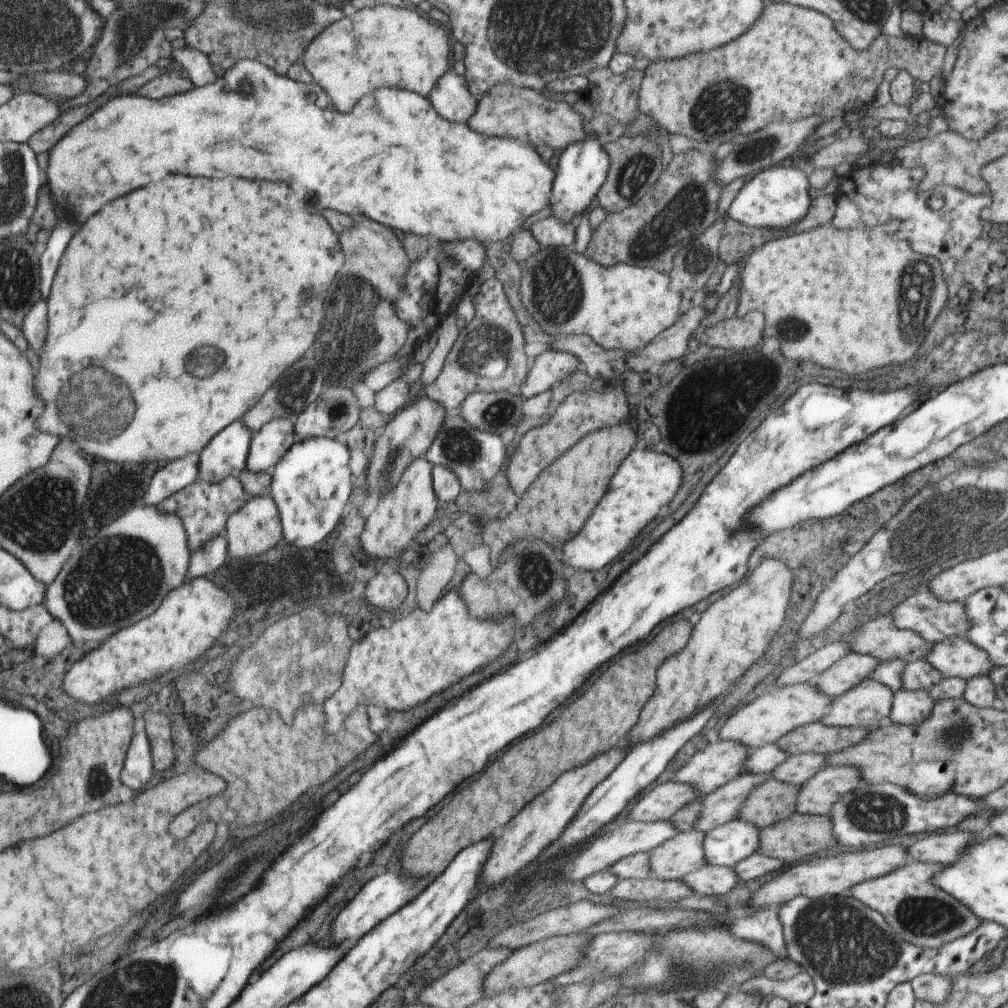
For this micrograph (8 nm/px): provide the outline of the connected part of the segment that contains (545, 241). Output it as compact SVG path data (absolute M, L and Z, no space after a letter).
M548 216L530 226L532 236L536 236L540 247L558 246L573 248L575 244L576 222L564 222L554 216Z

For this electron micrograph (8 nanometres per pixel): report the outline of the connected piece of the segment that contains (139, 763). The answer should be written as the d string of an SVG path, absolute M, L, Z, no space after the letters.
M138 732L132 738L130 753L127 755L127 765L123 767L123 781L128 788L137 792L146 786L154 774L155 764L152 764L150 744L144 732Z

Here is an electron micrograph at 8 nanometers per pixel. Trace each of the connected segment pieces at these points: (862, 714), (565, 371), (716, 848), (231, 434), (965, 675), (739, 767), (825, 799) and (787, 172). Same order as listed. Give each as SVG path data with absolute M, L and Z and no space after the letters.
M868 678L833 698L825 717L826 726L872 728L889 716L893 692L881 682Z
M546 349L536 358L532 359L528 376L525 378L524 384L520 384L520 397L529 399L530 397L539 395L540 393L550 391L554 386L558 386L562 379L570 376L578 366L579 358L564 351L555 351L554 349Z
M738 818L708 831L704 841L706 864L734 867L752 856L759 850L761 830Z
M246 422L229 425L199 453L199 480L216 483L228 476L238 477L246 469L253 440L253 431Z
M950 637L936 643L925 656L924 660L928 661L936 670L939 670L944 678L958 677L965 681L969 681L980 675L989 674L995 668L988 653L978 648L965 637Z
M731 740L708 743L677 770L674 781L692 785L699 796L705 795L742 774L751 752L745 744Z
M853 766L826 767L800 786L797 812L811 815L828 815L833 804L843 794L860 787L861 772Z
M790 162L772 166L746 179L738 196L730 204L725 218L743 223L748 227L786 228L807 216L811 206L810 188L807 169L796 168Z

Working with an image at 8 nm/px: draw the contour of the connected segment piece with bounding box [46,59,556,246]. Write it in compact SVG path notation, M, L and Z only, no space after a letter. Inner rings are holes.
M244 59L232 65L214 84L192 88L186 94L162 100L150 100L138 94L116 96L82 124L72 128L68 136L64 136L48 152L47 189L58 215L58 208L72 206L72 214L76 214L80 224L84 224L88 216L96 214L104 204L116 200L118 196L130 194L136 188L148 186L150 178L154 184L168 174L194 172L196 176L206 178L216 176L218 170L212 170L212 154L208 146L214 144L214 148L222 148L228 140L238 140L236 144L240 150L234 154L236 164L242 164L244 168L244 162L248 162L248 172L250 168L256 170L256 166L264 174L282 168L282 172L288 174L288 178L282 180L308 182L308 188L314 188L314 210L318 212L332 208L344 214L362 214L398 232L426 236L438 243L474 239L487 246L490 242L509 241L514 230L521 228L527 218L544 210L552 202L552 188L556 180L556 172L548 162L544 162L544 158L540 158L532 142L486 138L472 132L466 124L450 124L442 120L434 112L432 104L416 92L400 88L376 90L364 96L352 112L340 114L332 108L320 86L294 82L288 75L276 74L269 64L257 59ZM320 100L324 104L322 112ZM252 158L270 160L254 164L250 162Z

